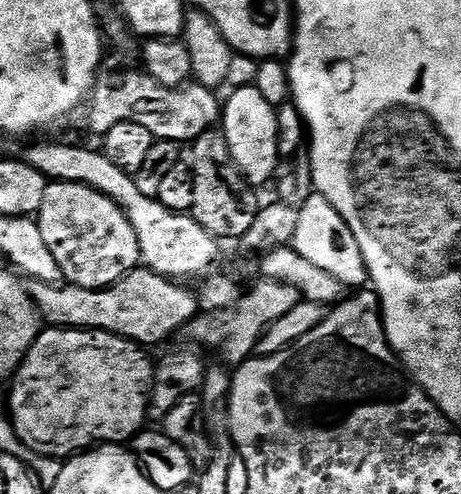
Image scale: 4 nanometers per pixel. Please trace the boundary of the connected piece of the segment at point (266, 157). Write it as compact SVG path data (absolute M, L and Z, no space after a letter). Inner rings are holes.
M255 85L241 87L223 103L223 130L227 137L227 145L231 149L231 157L235 165L245 174L248 183L260 185L278 174L277 163L281 159L279 140L277 139L278 108L273 107L259 93Z

